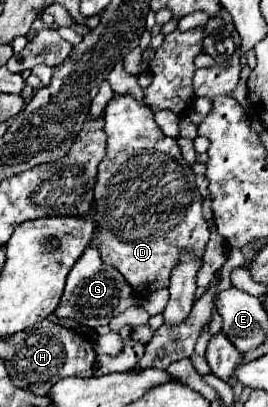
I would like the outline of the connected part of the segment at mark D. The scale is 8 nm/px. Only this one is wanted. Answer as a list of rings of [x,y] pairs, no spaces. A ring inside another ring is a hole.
[[[114,95],[104,109],[104,133],[108,135],[106,157],[98,165],[98,177],[94,187],[94,197],[98,205],[96,217],[98,225],[96,243],[102,255],[102,261],[114,265],[124,279],[138,291],[138,295],[154,293],[162,287],[168,287],[168,279],[182,251],[190,249],[196,255],[204,255],[204,247],[210,239],[208,223],[202,215],[202,197],[196,189],[194,173],[184,161],[176,139],[166,137],[154,121],[152,109],[136,101],[132,95]]]

